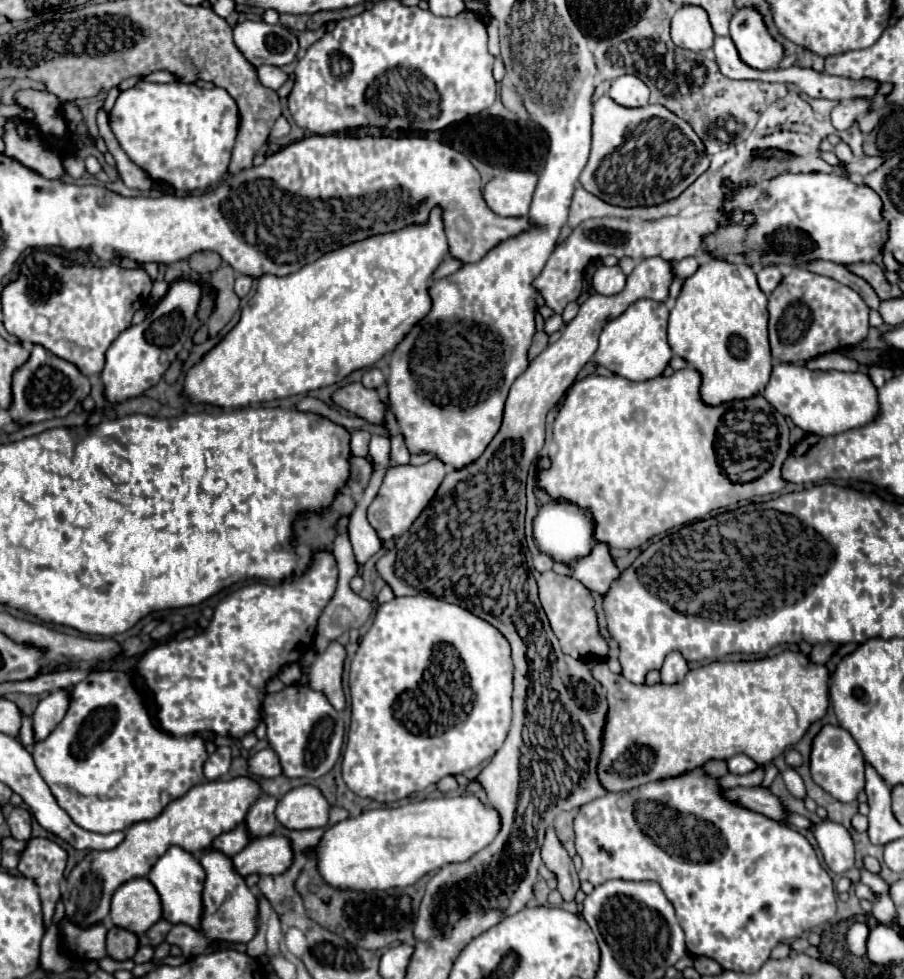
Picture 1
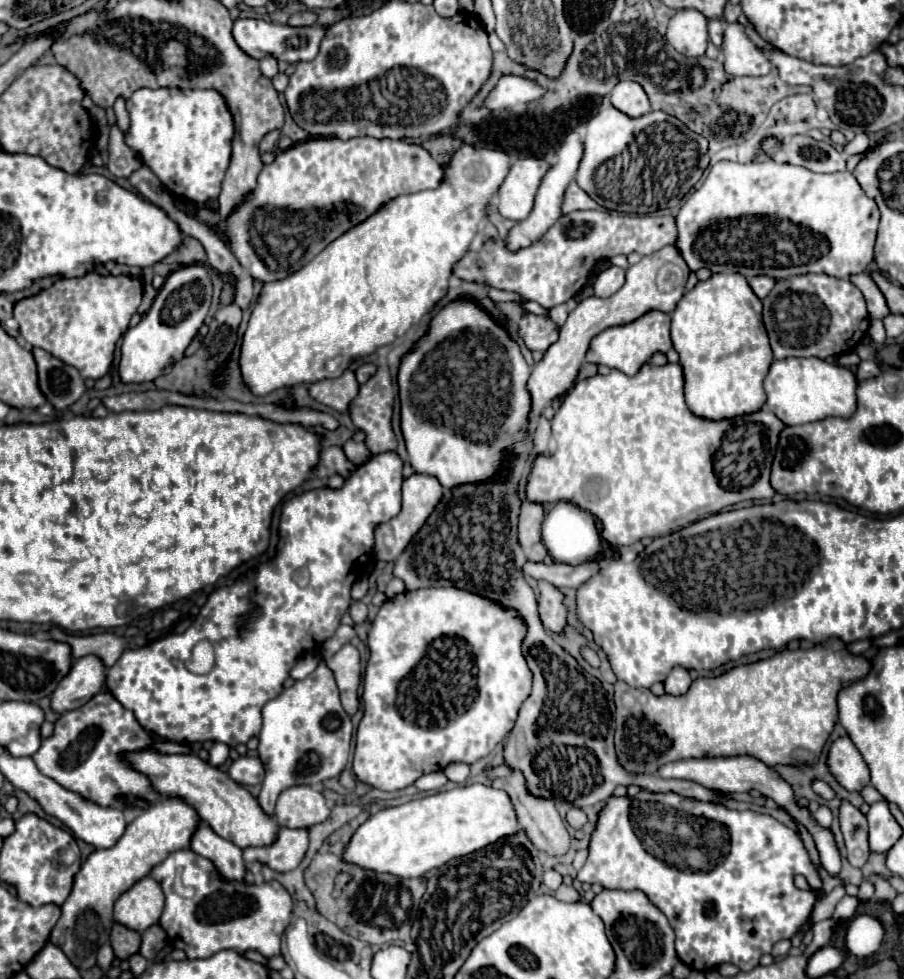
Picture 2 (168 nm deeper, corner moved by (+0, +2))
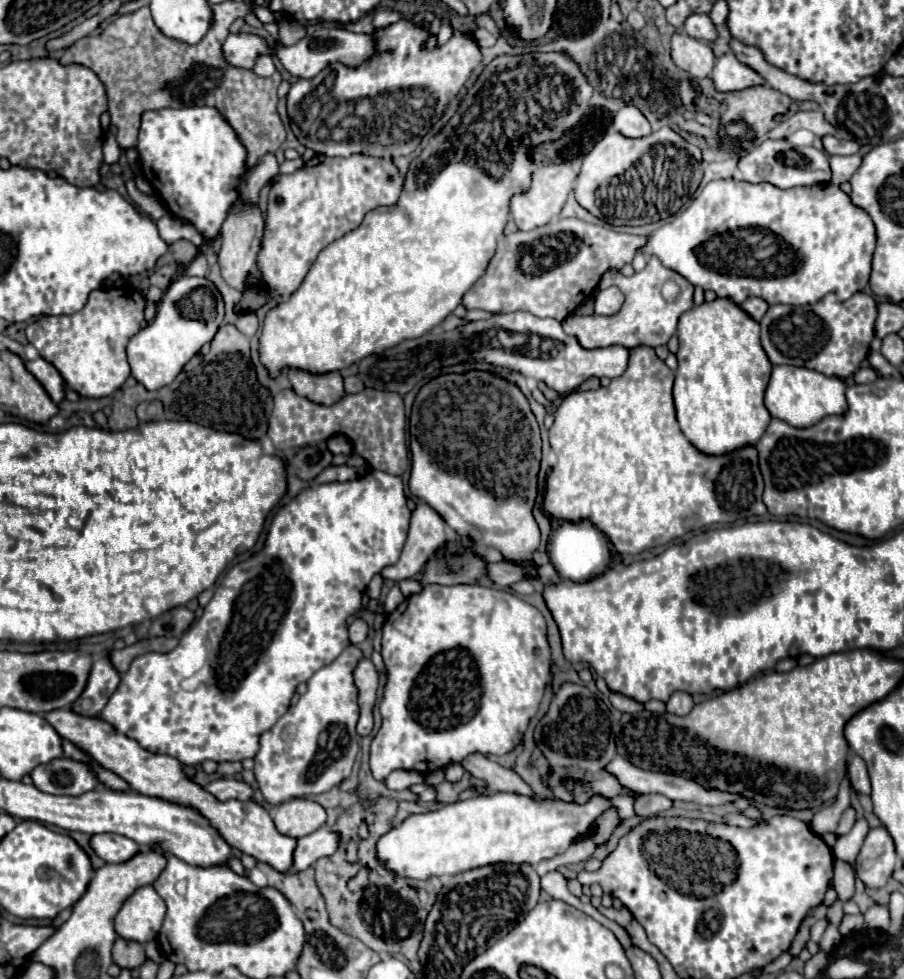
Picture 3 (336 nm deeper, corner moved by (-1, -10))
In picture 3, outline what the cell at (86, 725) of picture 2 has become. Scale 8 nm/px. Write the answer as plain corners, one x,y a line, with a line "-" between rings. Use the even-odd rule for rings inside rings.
64,756
36,766
30,776
34,780
34,786
48,794
80,796
102,784
98,780
98,774
88,764

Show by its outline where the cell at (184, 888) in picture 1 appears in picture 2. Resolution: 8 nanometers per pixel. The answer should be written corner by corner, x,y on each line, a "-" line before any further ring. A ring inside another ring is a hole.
177,850
171,852
161,864
151,870
151,876
161,884
165,894
165,910
159,918
159,926
167,932
167,938
173,948
185,950
187,958
207,958
219,950
235,950
245,954
247,950
255,950
265,958
273,958
281,954
281,936
291,920
293,902
289,892
277,882
263,882
263,884
247,884
245,880
227,882
221,878
215,864
193,850

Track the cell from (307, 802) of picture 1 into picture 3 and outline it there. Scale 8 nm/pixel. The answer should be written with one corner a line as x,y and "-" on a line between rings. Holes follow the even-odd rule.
292,798
276,808
274,824
280,834
302,838
326,824
326,810
308,798

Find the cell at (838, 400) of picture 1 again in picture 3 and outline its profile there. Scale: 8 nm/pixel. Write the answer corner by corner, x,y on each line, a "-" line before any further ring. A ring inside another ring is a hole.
774,368
770,384
766,388
764,404
768,412
790,424
792,428
810,428
818,424
824,416
840,416
848,412
848,404
844,400
846,384
840,378
824,376
816,370
808,368

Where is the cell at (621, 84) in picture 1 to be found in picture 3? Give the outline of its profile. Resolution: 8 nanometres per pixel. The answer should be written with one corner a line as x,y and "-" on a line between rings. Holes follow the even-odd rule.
626,104
622,110
618,110
612,126
614,130
618,130
620,134
628,138
642,138
652,132
646,116
634,104

